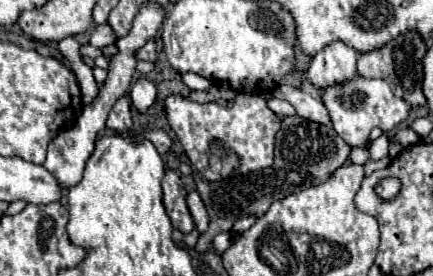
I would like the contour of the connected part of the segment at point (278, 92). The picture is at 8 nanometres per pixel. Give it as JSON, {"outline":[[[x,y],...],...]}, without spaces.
{"outline":[[[280,85],[274,89],[274,97],[286,99],[296,109],[296,115],[300,115],[304,119],[310,119],[316,123],[328,123],[328,111],[326,111],[324,103],[296,87]]]}

